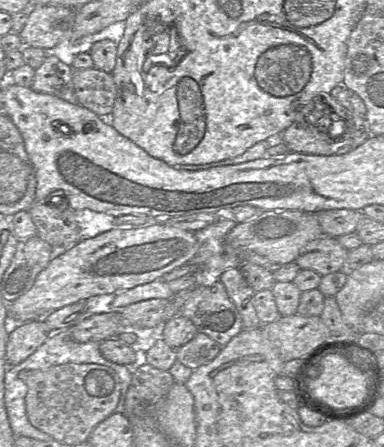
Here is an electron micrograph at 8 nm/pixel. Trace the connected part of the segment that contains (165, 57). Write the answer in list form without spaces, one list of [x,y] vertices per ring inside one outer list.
[[[171,25],[155,36],[147,38],[144,42],[145,48],[147,46],[148,52],[151,47],[152,52],[151,57],[148,59],[149,62],[164,66],[171,66],[174,64],[174,60],[176,60],[183,51],[183,43],[176,30],[177,28]]]

